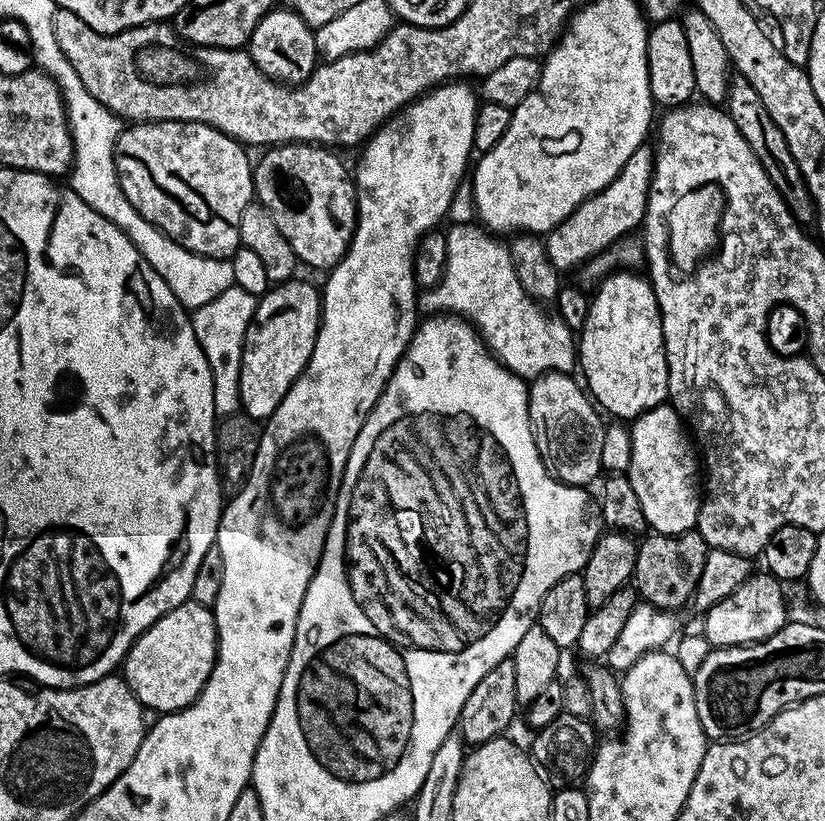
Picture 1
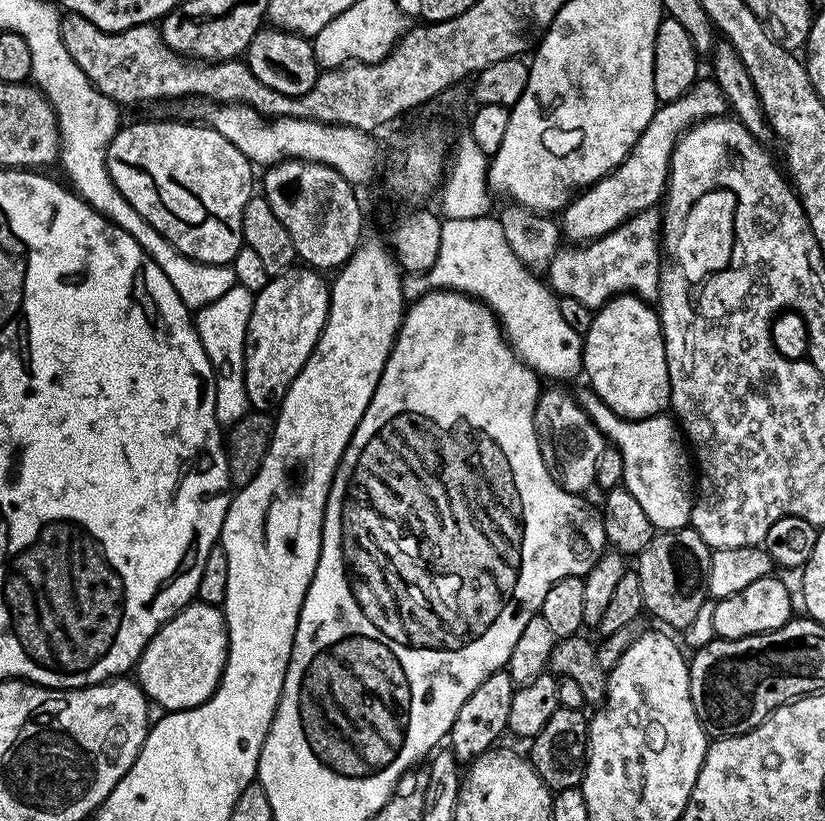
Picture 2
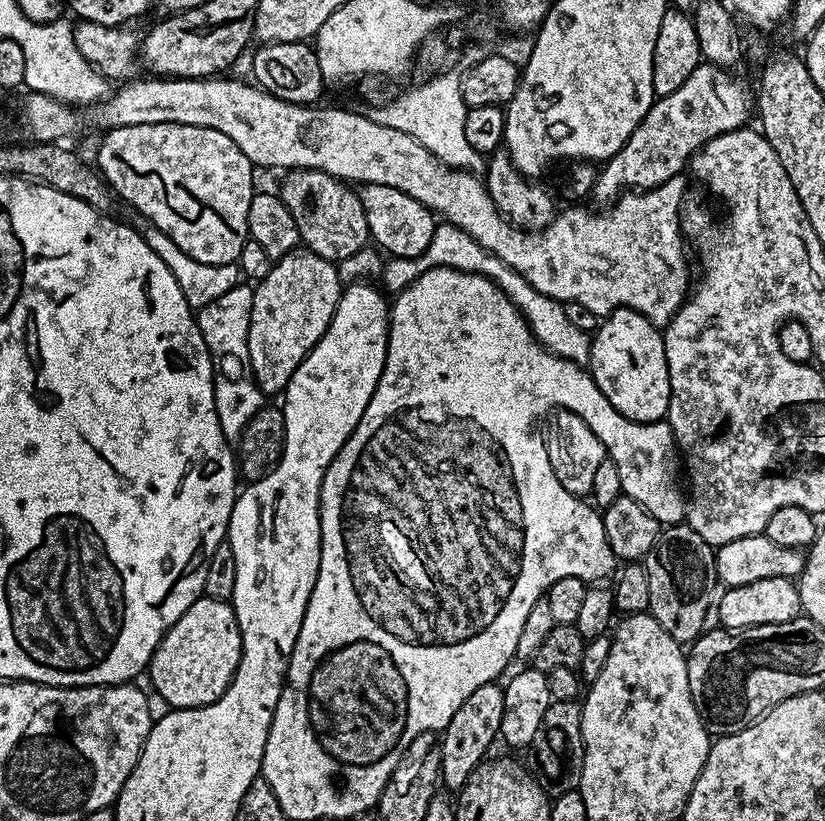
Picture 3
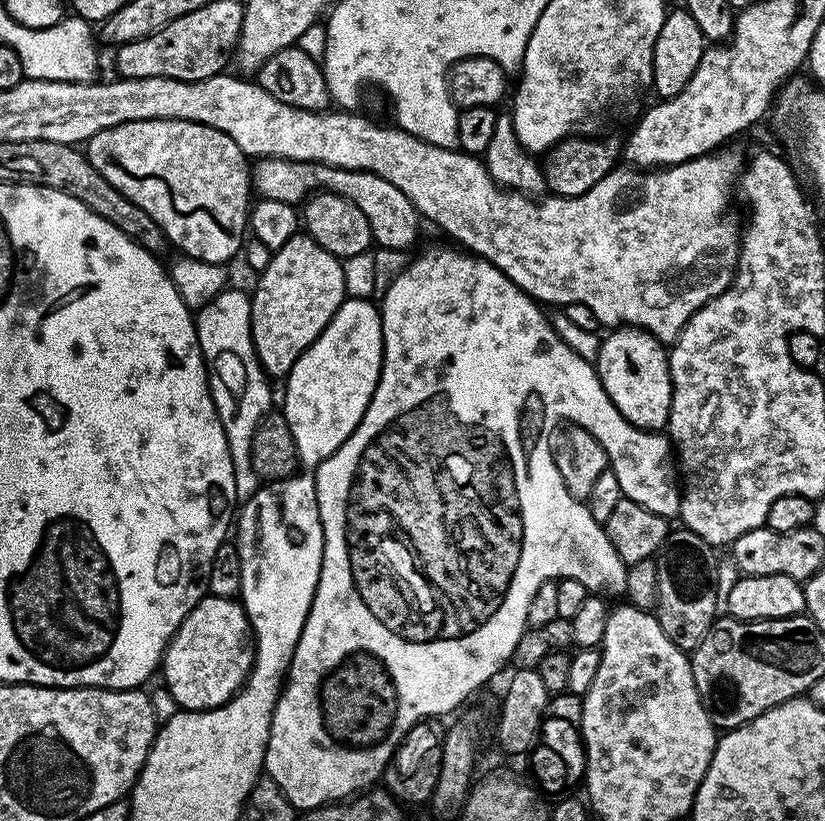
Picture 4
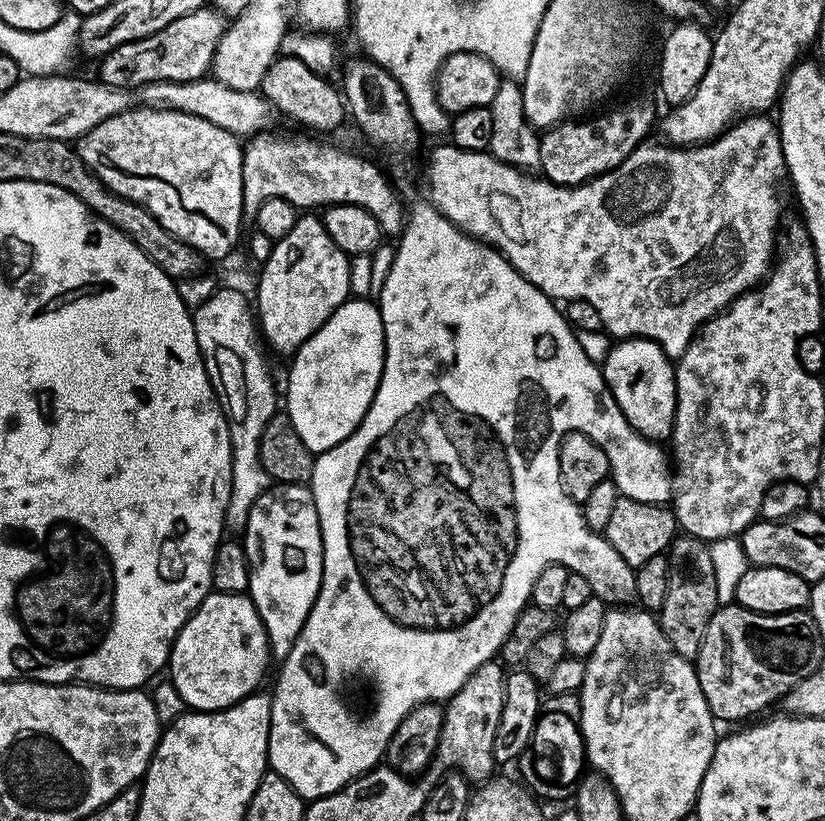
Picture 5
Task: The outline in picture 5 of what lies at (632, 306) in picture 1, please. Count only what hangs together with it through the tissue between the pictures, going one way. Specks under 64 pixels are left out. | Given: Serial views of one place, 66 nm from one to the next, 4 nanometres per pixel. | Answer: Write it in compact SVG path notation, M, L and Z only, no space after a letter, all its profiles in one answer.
M624 338L613 343L602 371L626 422L647 440L667 441L676 417L676 370L669 356L653 340Z

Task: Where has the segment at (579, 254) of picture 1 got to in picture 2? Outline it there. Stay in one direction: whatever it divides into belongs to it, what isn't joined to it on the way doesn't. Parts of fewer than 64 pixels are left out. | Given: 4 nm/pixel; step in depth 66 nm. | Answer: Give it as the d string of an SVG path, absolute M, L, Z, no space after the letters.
M697 79L692 89L682 98L669 104L660 104L654 118L642 130L638 142L618 167L608 176L603 176L591 188L585 188L563 209L558 223L563 235L572 242L597 240L622 226L632 216L655 209L661 203L672 171L672 152L676 141L694 124L709 118L720 118L729 111L727 100L717 86L715 79Z

